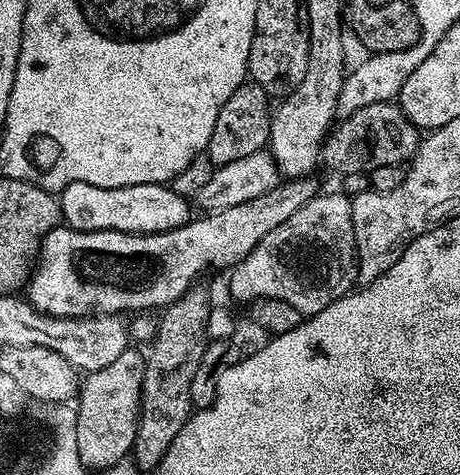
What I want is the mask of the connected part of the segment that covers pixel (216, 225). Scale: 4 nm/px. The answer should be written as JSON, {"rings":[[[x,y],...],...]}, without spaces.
{"rings":[[[315,177],[283,181],[261,197],[254,197],[241,205],[207,213],[204,219],[192,218],[185,226],[156,235],[126,235],[123,231],[72,231],[60,225],[50,231],[39,248],[37,266],[25,288],[26,302],[43,315],[56,315],[62,319],[82,319],[96,313],[119,315],[123,311],[147,313],[150,307],[164,309],[176,303],[188,290],[196,286],[198,275],[212,267],[226,272],[243,260],[267,233],[282,225],[293,213],[301,209],[321,187]]]}

